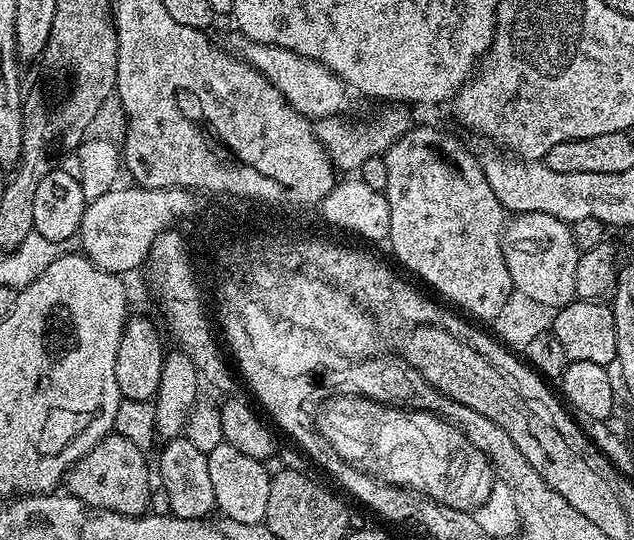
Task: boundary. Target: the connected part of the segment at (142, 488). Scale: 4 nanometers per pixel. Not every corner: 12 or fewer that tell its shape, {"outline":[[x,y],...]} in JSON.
{"outline":[[118,432],[74,463],[67,492],[91,509],[149,512],[145,450]]}

